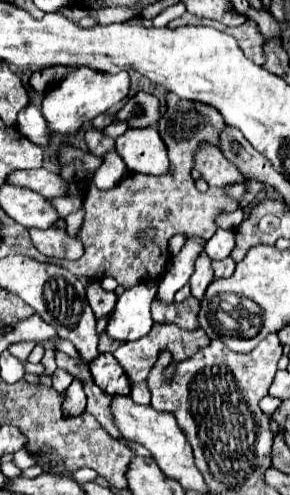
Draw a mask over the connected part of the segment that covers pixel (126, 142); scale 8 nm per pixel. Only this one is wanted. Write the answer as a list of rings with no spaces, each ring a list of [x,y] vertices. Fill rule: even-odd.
[[[156,126],[126,130],[116,138],[116,152],[126,162],[128,171],[142,174],[168,172],[168,154]]]

